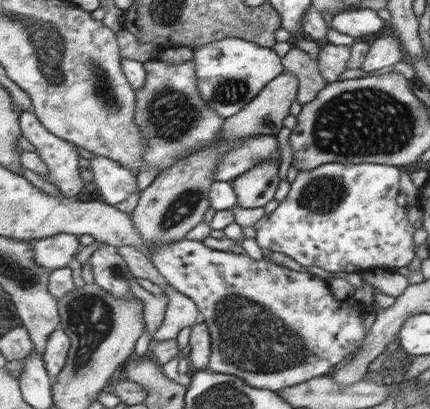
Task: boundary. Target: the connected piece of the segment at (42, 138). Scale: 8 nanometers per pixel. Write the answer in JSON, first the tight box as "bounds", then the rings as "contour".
{"bounds":[20,110,87,199],"contour":[[[33,110],[22,113],[20,120],[23,136],[36,147],[35,152],[44,161],[48,169],[46,181],[56,185],[64,196],[74,199],[74,196],[78,195],[82,189],[86,189],[87,185],[82,179],[82,167],[80,167],[80,157],[82,155],[80,155],[78,146],[76,147],[76,144],[72,144],[72,142],[66,141],[64,138],[52,133],[47,126],[39,121]]]}

